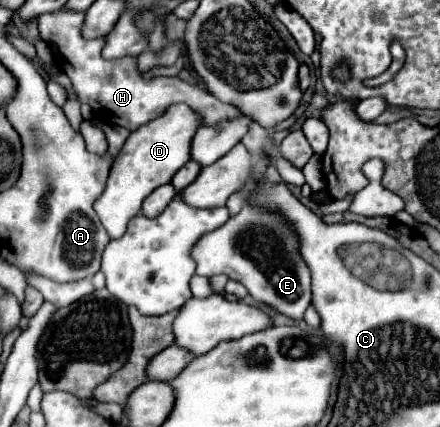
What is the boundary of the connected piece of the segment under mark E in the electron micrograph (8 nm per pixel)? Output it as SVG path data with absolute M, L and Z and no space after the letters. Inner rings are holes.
M244 203L236 217L230 217L222 229L208 233L194 247L196 273L204 277L226 275L242 283L254 301L264 303L294 321L302 321L304 311L310 305L310 271L302 261L296 245L296 237L290 227L274 215L254 209Z

